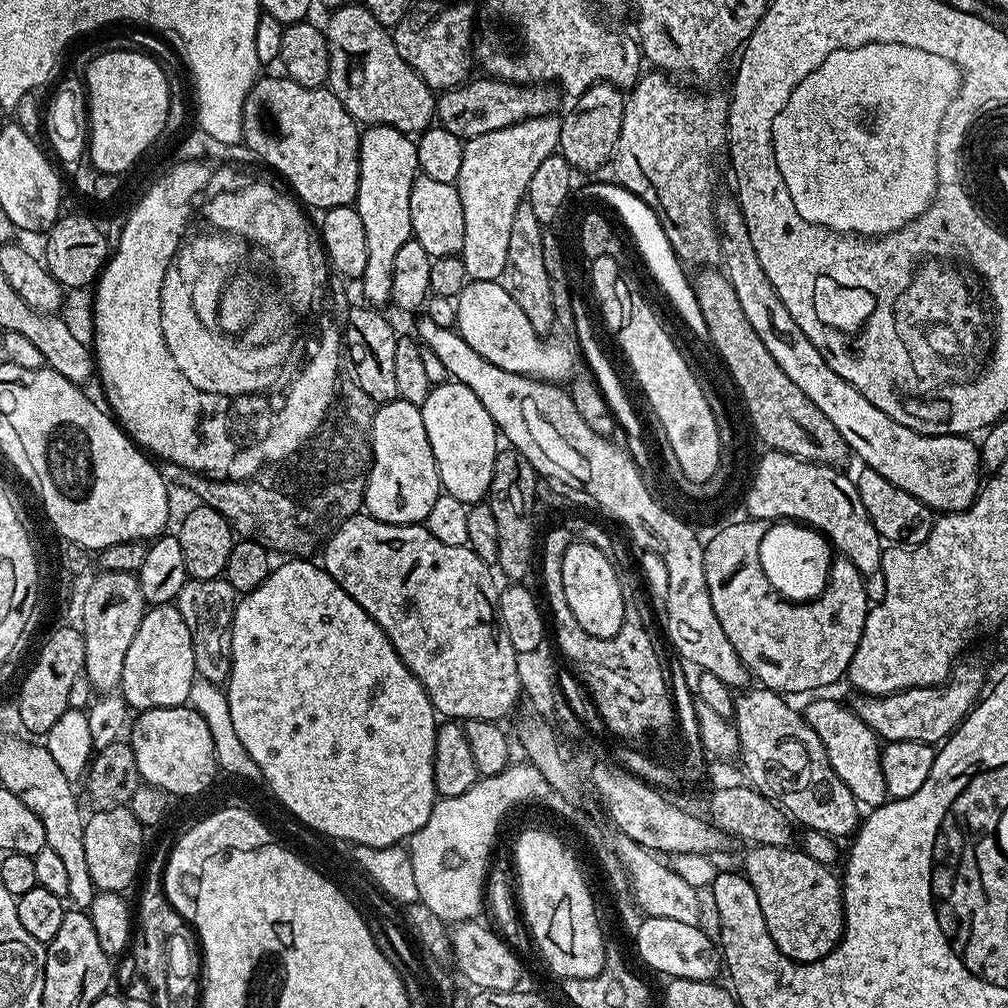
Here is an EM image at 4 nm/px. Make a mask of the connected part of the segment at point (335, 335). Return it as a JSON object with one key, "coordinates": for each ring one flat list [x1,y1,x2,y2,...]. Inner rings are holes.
{"coordinates":[[327,327,325,329,325,337,320,338,319,347,315,349,315,359,309,364,308,372,302,380,297,381,297,387,293,388,292,396,289,396,289,404,284,409,280,426,274,428,274,432,270,432,268,440,261,444,260,449,246,452,236,459,236,472,231,472,228,479,247,480,253,479,257,472,267,461,268,462,284,462,292,448,296,448,296,444,316,426,318,418,322,416,326,402,330,398,332,391,332,382,334,382,334,366,342,361,342,334,337,327]]}

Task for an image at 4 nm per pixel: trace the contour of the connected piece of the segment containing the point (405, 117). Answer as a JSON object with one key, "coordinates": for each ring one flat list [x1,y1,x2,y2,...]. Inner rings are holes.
{"coordinates":[[349,2,346,6,335,9,331,13,326,27,328,53,330,54,330,70,328,71,327,87,346,106,352,119,364,126,385,124,397,128,399,132,419,134,436,120,437,97,433,89,409,64,402,54,398,54,393,33,384,27,363,3]]}

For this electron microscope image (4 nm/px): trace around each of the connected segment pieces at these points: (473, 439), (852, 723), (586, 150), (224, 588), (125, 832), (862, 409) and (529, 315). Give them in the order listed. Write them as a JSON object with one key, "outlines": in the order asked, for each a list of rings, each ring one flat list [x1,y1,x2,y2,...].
{"outlines":[[[455,382,440,384,433,387,426,402,420,405,420,413,422,422,426,422,426,438,430,438,430,450,434,450,441,489,447,495,458,498,463,504,471,506,481,503,487,497,488,487,494,474,498,433,490,414,486,414,486,406,482,406,482,402,478,402,478,394,474,394,474,390,470,390,465,384]],[[820,698,809,699,812,701,809,702,808,709,803,709,802,715,814,730,814,734,818,734,818,738,822,740,822,746,826,750,826,758,830,762,834,774,838,774,838,778,852,791,857,804,861,806,879,806,885,803,889,799,889,795,886,782,883,780,882,766,880,765,882,744,876,732,870,730,870,726,866,726,866,722,862,722,862,718,858,718,849,705,847,708,846,705,839,704,836,700,816,699]],[[598,83,590,86,582,95,575,97,572,109,560,121,560,146,559,155,566,158,566,162,577,173,592,172,595,168,600,168,609,163,613,152,616,151,618,134,622,130,622,114,624,113,624,102,626,96,621,89,614,87,612,84]],[[223,578,214,580,185,580,182,590,174,601,182,618,186,618,186,626,190,626,190,638,194,642,194,662,196,663,196,675,201,680,209,680,211,684,223,685,228,679,230,667,230,640,229,632,232,626,232,615,238,603,238,593,230,582]],[[125,806,122,808,101,808,93,811,93,816,89,815,84,821,84,837,82,838,82,846,86,846,86,862,90,866,90,878,94,882,94,886,97,890,102,892,119,892,121,894,127,893,127,888,131,886,136,880,136,875,141,875,142,872,142,861,145,859,146,850,144,854,144,836,146,836,146,829,140,825,138,818,134,818,131,807]],[[717,195,712,205,714,218,716,219,716,234,720,237,720,259,722,261,723,271,728,277,730,286,734,286,734,294,738,294,738,302,742,306,742,314,746,314,750,326,754,326,754,334,766,342,766,350,774,357,774,362,782,366,786,378,834,422,834,430,842,434,842,438,848,443,849,449,861,461,861,465,878,470,886,482,894,482,906,494,914,494,926,507,931,508,933,513,943,514,945,512,964,512,971,504,976,503,977,496,980,495,982,487,982,465,980,463,980,450,975,439,968,436,946,436,937,434,937,436,927,436,927,431,917,430,915,427,907,428,902,426,902,422,894,422,890,414,882,414,874,403,870,402,860,393,850,382,844,381,830,368,828,363,822,358,820,351,802,334,802,326,790,318,790,310,778,298,770,278,766,278,766,270,762,270,762,262,758,262,758,250,754,250,754,242,750,242,750,230,746,226,746,218,740,209,740,202,735,195,728,196]],[[527,202,518,206,518,214,514,214,514,226,510,226,510,250,506,250,506,266,500,276,506,294,518,302,522,314,530,321,530,326,541,334,553,330,556,323,550,277,546,272,545,259,542,256,542,234,544,228,534,218,534,210,530,210]]]}

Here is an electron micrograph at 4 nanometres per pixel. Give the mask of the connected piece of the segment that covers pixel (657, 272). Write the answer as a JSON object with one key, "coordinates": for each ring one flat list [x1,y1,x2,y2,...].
{"coordinates":[[612,182,602,185,600,192,608,199,609,206,620,215,621,222,628,227,628,232,632,235,632,240,636,243,636,248,640,251,640,256,644,259,649,274,656,279,656,284,664,291,665,298,676,307,676,312,684,319,685,326,694,335,701,336,701,338,707,337,706,321,702,319,702,310,698,310,698,298,694,298,689,273,684,273,685,265,676,257,676,252,670,246,655,210,646,206,646,202,639,200,632,192]]}

